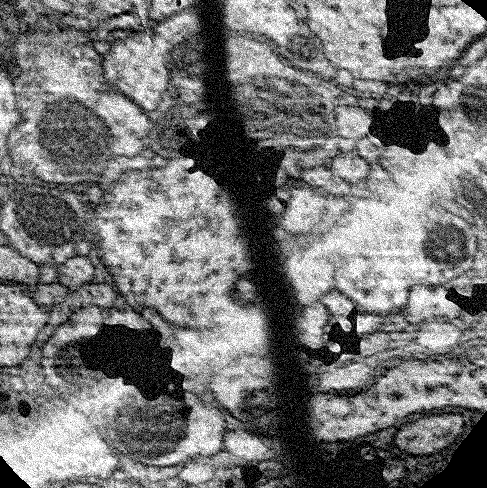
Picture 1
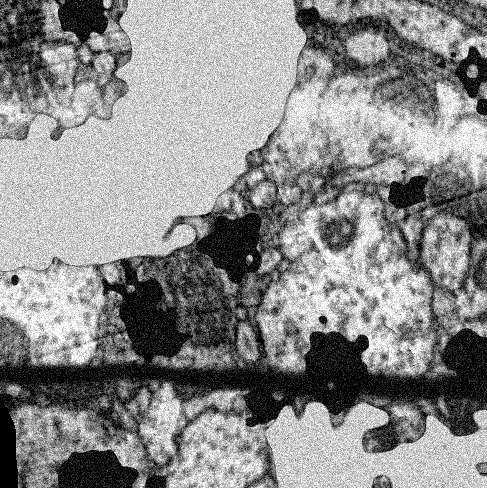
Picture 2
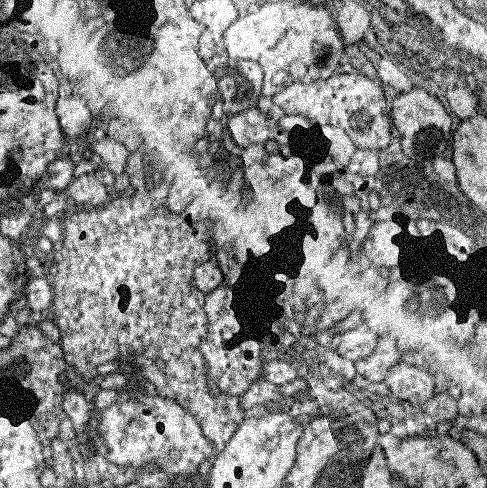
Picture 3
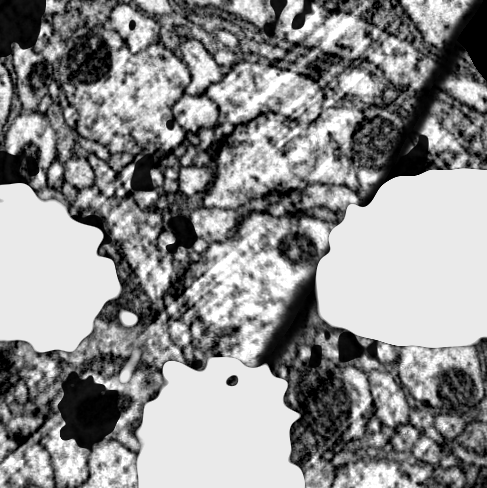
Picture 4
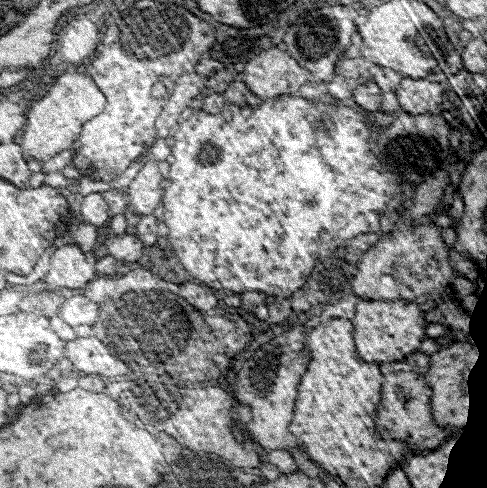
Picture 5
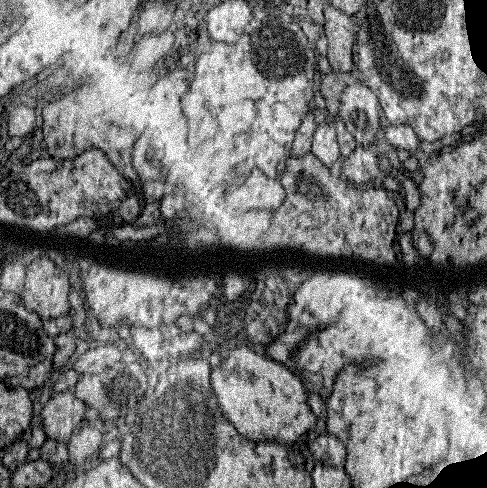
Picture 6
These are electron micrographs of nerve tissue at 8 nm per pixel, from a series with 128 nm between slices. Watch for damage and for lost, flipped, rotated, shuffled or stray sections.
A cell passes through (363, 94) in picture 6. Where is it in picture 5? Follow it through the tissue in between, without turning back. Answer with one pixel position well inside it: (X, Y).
(24, 343)

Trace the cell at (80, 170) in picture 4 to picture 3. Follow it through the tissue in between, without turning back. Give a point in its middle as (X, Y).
(114, 156)

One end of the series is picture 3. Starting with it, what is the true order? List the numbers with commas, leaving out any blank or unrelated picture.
3, 6, 4, 1, 2, 5

